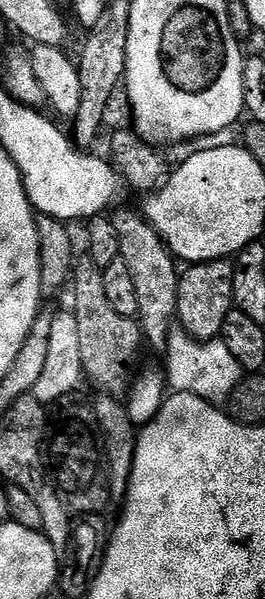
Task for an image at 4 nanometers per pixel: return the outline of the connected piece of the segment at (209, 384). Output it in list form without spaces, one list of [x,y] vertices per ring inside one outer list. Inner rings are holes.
[[[173,329],[168,335],[166,358],[168,358],[167,386],[181,395],[193,395],[205,399],[210,404],[220,405],[241,386],[242,369],[238,361],[234,361],[234,353],[230,353],[230,349],[226,349],[222,341],[201,341],[193,339],[183,329]]]

